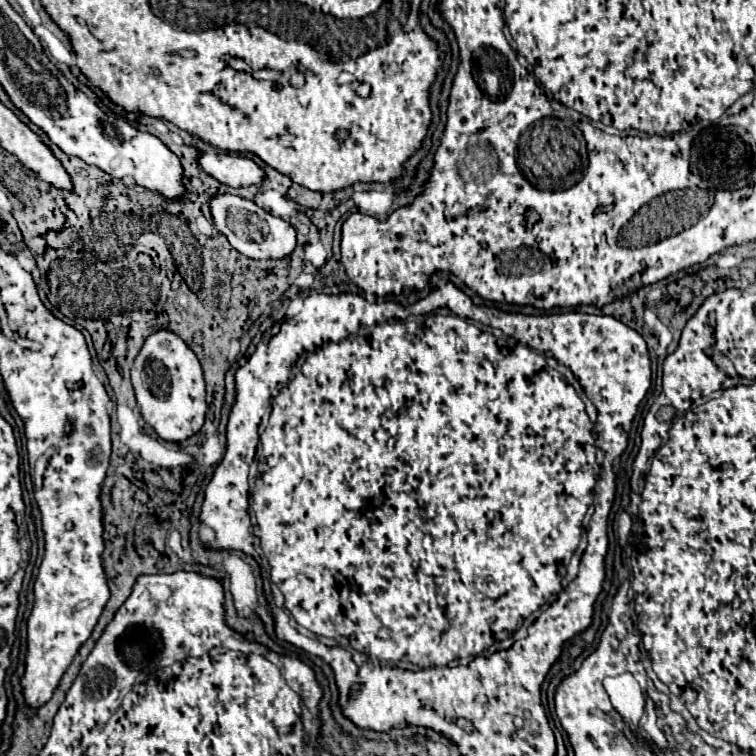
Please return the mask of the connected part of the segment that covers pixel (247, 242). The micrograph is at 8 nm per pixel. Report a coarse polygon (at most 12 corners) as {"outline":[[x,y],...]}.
{"outline":[[212,200],[218,230],[244,256],[280,260],[296,232],[252,200]]}

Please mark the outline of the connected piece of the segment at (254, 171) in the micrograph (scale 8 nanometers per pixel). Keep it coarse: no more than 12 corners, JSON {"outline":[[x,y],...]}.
{"outline":[[202,154],[200,166],[232,188],[260,186],[264,170],[246,156]]}

